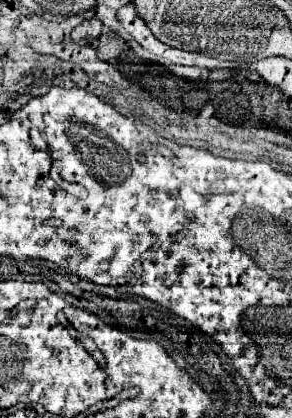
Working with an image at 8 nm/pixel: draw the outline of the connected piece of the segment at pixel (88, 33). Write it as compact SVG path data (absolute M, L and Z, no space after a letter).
M85 20L71 32L71 38L81 46L89 46L89 44L95 44L101 30L103 30L103 26L99 20Z

